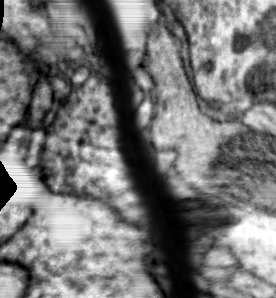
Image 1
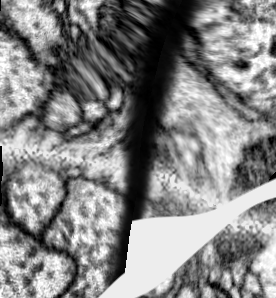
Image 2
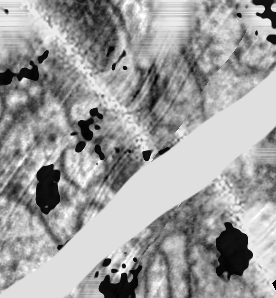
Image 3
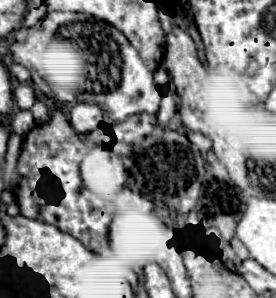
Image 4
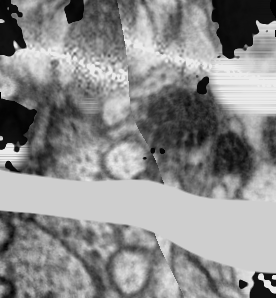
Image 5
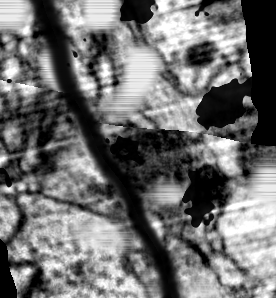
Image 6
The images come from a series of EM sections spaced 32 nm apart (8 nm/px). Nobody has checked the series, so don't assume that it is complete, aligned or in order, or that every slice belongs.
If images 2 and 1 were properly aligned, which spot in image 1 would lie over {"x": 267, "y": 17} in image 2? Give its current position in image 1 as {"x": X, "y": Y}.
{"x": 227, "y": 10}

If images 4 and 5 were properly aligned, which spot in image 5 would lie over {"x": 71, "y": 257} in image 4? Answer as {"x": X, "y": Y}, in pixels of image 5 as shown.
{"x": 73, "y": 274}

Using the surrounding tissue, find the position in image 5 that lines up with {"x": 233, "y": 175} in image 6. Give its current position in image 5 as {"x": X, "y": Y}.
{"x": 258, "y": 148}

